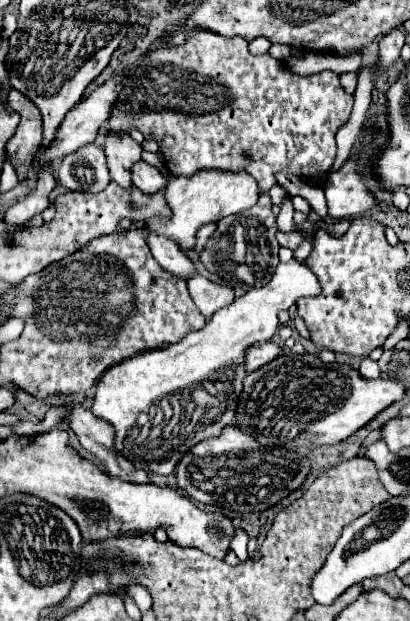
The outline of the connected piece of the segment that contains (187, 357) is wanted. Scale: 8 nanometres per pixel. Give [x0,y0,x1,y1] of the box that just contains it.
[91,259,319,475]

